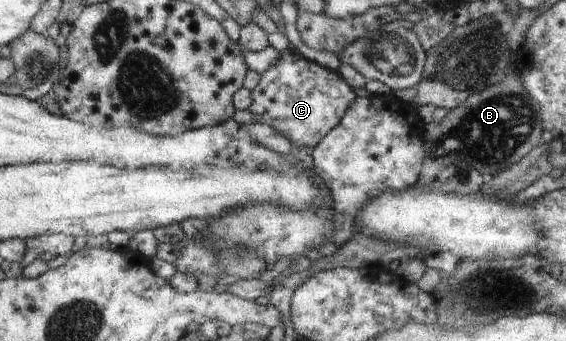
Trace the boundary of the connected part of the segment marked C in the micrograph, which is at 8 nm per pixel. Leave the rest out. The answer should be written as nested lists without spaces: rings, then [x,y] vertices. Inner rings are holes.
[[[289,48],[279,53],[279,61],[260,75],[259,84],[250,92],[252,103],[247,110],[255,115],[255,124],[267,125],[293,143],[294,154],[287,159],[293,159],[305,147],[318,146],[339,125],[347,107],[355,101],[353,89],[339,77],[339,73],[334,70],[327,73],[325,67]]]

